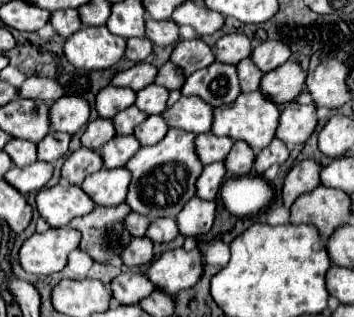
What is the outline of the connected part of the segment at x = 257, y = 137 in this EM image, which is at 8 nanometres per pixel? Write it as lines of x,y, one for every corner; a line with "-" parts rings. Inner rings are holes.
258,90
256,92
248,92
248,94
242,92
232,104
214,108
212,134
228,136
232,140
244,140
254,152
260,152
262,148
266,148
272,142
274,132
278,128
278,116
280,116
278,106
274,102
270,102
268,98
264,98

